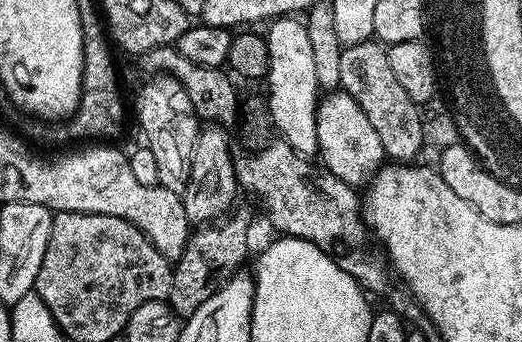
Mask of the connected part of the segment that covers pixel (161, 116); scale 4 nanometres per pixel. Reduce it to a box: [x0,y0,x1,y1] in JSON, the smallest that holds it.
[136,74,202,192]

